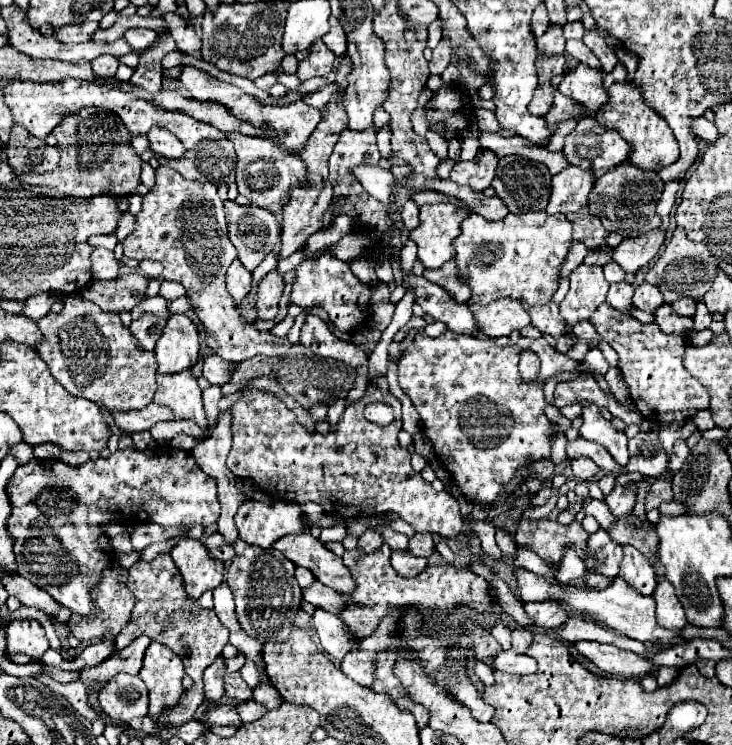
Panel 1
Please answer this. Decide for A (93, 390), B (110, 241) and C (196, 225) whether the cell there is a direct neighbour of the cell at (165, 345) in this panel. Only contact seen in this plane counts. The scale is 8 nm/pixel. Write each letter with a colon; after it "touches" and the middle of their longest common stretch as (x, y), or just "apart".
A: touches (155, 360)
B: apart
C: touches (196, 321)

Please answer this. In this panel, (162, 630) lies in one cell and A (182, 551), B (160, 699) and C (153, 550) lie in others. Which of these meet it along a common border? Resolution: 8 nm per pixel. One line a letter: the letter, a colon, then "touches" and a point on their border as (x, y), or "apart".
A: touches (181, 578)
B: touches (174, 653)
C: touches (154, 558)

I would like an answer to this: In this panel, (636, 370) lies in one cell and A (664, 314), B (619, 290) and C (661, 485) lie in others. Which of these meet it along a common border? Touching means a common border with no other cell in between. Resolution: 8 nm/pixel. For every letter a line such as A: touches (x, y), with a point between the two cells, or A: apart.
A: touches (668, 333)
B: touches (617, 310)
C: apart

